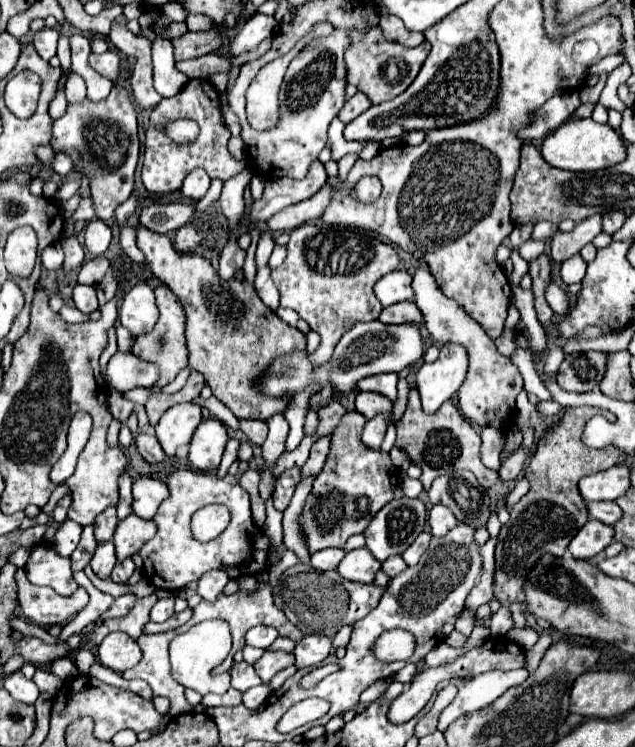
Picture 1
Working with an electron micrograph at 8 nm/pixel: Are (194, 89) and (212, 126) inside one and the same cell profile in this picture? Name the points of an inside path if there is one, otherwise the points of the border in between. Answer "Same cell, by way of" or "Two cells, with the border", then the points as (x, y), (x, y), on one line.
Same cell, by way of (214, 119)

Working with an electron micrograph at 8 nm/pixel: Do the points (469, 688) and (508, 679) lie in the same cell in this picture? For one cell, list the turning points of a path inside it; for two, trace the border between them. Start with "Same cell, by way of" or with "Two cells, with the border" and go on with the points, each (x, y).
Same cell, by way of (488, 686)

